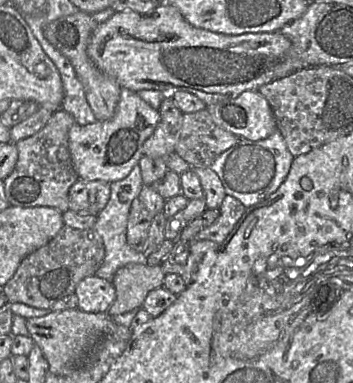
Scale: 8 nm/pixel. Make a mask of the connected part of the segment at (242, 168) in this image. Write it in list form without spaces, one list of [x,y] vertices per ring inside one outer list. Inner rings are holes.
[[[277,129],[265,139],[242,139],[220,154],[210,168],[220,177],[227,195],[235,197],[245,207],[251,207],[279,188],[289,173],[293,159],[283,135]]]

